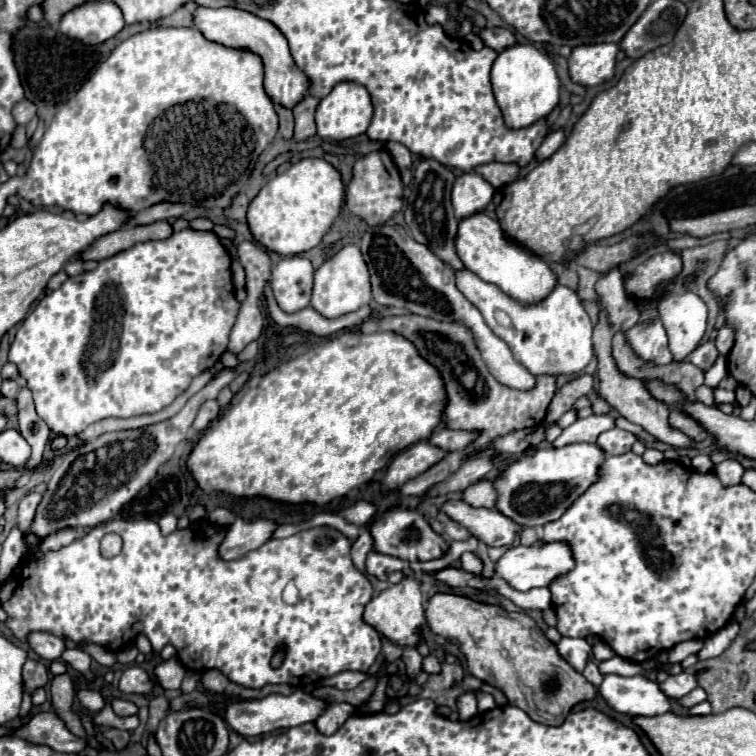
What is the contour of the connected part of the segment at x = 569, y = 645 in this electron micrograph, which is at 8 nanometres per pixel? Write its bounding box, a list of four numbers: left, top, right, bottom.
[556,638,592,672]

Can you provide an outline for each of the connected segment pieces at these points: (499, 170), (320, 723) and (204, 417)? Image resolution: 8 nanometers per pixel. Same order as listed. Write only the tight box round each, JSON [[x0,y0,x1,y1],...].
[[474,162,518,188],[314,702,354,734],[192,400,220,432]]

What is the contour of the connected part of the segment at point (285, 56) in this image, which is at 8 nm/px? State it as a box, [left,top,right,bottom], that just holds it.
[192,6,310,108]

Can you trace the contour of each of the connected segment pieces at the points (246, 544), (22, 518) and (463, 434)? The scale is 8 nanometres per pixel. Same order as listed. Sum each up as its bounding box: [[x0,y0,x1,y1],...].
[[220,518,278,560],[18,492,42,532],[430,428,480,450]]

